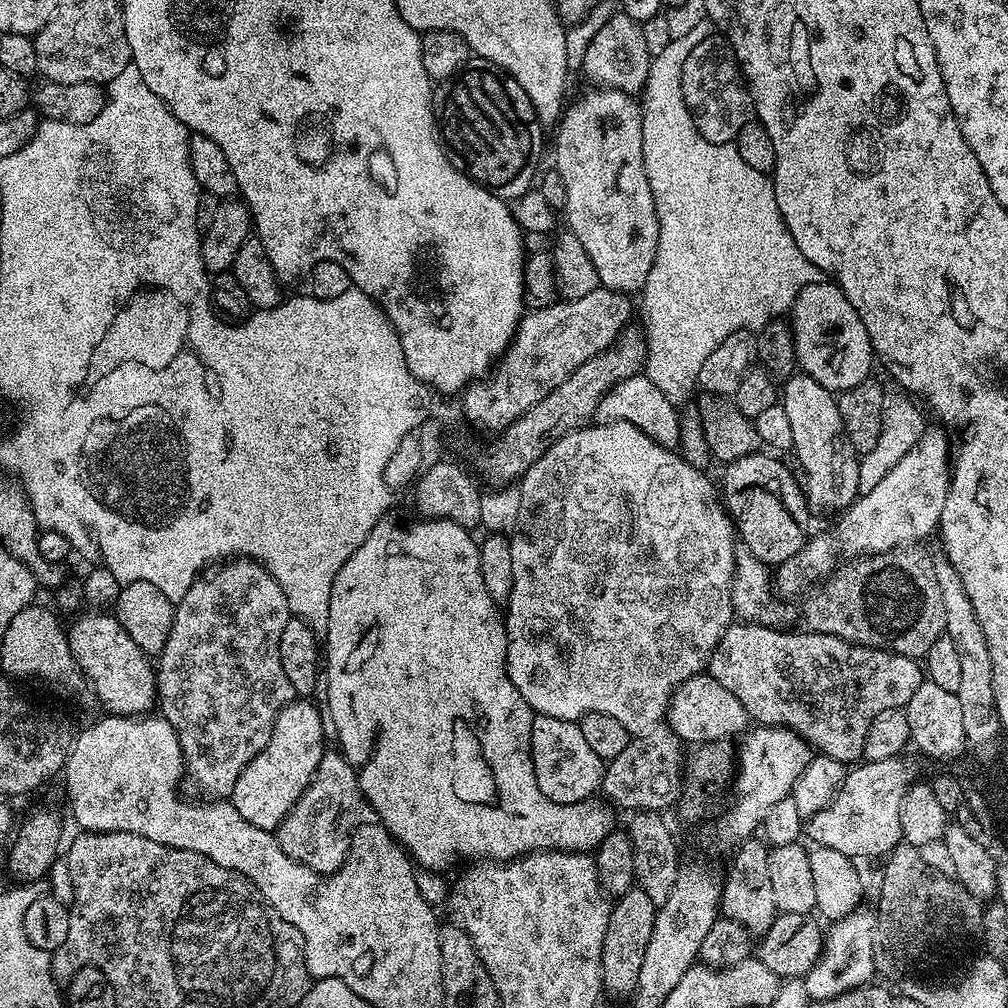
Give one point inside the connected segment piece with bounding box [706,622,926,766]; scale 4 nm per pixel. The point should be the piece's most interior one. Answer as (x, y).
(827, 690)

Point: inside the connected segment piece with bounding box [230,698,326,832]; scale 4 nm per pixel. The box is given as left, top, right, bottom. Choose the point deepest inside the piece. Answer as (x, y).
(266, 791)

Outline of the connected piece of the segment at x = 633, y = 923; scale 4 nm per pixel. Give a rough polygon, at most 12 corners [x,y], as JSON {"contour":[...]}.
{"contour":[[615,897],[602,942],[603,991],[631,997],[658,905]]}

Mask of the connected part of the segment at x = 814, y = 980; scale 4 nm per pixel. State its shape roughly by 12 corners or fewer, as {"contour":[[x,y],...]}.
{"contour":[[861,906],[823,933],[803,976],[809,1001],[873,983],[876,914]]}

